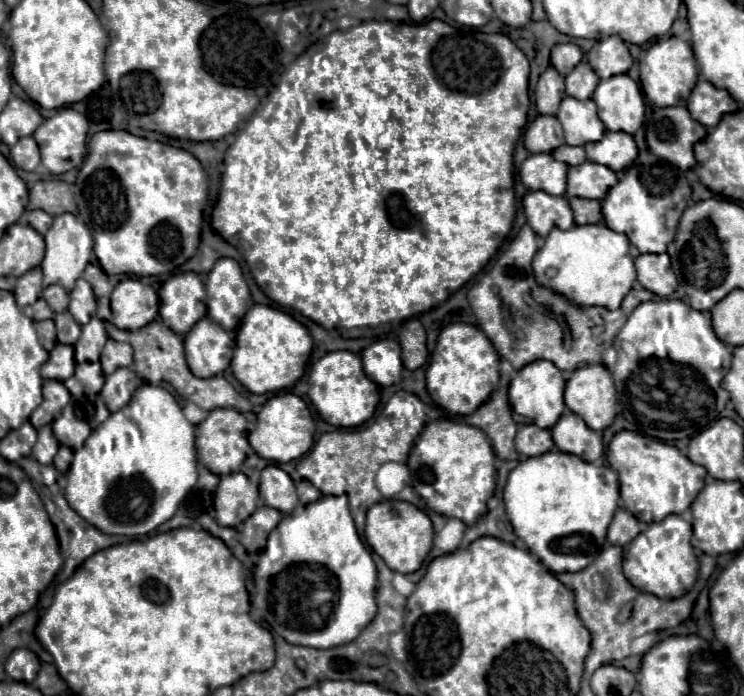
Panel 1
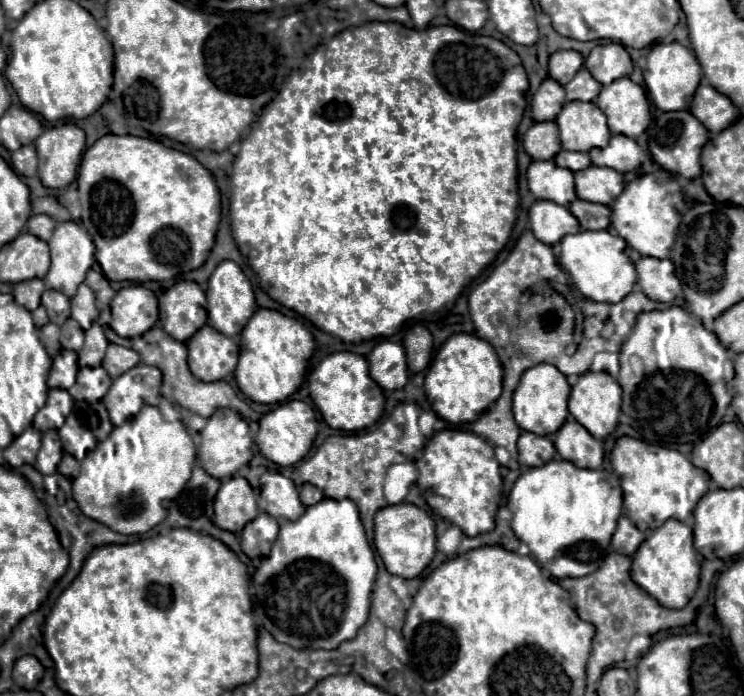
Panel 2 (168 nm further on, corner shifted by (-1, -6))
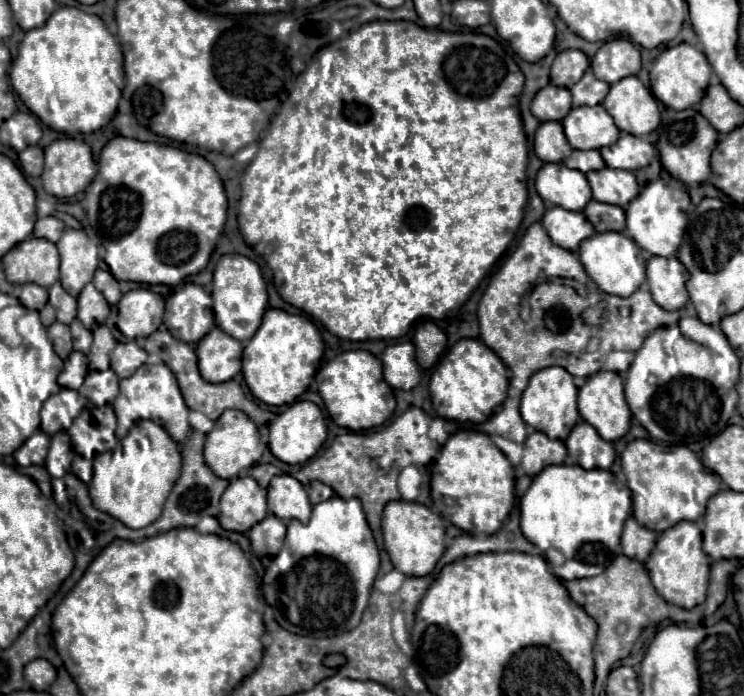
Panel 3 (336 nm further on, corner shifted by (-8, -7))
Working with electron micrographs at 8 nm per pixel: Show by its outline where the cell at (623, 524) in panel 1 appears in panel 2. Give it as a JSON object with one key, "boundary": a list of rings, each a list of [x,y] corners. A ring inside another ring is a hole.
{"boundary":[[[621,516],[617,522],[617,530],[611,538],[613,550],[625,556],[633,556],[643,540],[645,540],[645,534],[639,532],[637,526],[633,526],[633,522],[627,516]]]}

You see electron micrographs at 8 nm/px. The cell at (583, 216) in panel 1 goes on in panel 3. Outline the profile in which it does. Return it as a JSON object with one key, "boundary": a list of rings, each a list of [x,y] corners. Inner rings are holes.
{"boundary":[[[590,201],[584,209],[584,215],[590,219],[590,223],[596,227],[598,233],[604,231],[624,231],[626,229],[626,219],[624,219],[624,209],[600,201]]]}

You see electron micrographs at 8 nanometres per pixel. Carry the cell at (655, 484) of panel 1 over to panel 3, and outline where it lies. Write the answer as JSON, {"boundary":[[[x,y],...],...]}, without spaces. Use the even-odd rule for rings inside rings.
{"boundary":[[[634,439],[626,445],[622,457],[622,471],[632,491],[634,517],[650,531],[666,531],[678,521],[696,521],[706,511],[708,499],[720,491],[722,479],[708,471],[688,447],[660,445],[648,439]]]}

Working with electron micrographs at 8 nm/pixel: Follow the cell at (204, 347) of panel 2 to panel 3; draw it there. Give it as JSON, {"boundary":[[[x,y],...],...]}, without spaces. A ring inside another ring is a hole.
{"boundary":[[[214,327],[208,335],[204,335],[204,339],[200,339],[200,343],[196,345],[196,355],[200,375],[208,383],[224,383],[240,373],[242,343],[238,339],[232,339],[218,327]]]}

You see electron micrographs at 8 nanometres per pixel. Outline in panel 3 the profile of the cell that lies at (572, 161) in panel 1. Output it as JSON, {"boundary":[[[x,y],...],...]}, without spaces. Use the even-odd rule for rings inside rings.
{"boundary":[[[574,149],[572,155],[564,161],[564,165],[570,167],[570,169],[578,169],[582,173],[588,173],[588,171],[594,171],[594,169],[600,169],[600,167],[606,167],[600,151],[596,151],[596,149],[592,149],[592,151]]]}

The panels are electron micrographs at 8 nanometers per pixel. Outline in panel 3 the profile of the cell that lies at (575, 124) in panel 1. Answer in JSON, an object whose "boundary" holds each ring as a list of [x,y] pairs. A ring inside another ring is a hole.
{"boundary":[[[602,105],[576,107],[562,121],[564,133],[574,149],[600,149],[616,143],[620,129]]]}

